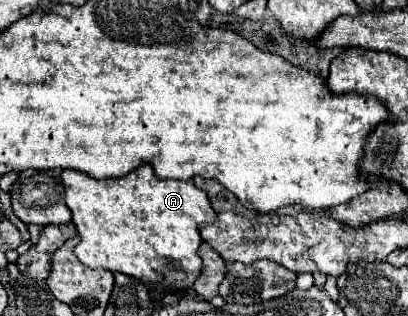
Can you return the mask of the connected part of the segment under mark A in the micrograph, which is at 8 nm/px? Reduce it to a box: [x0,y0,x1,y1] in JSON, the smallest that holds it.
[60,164,216,290]

